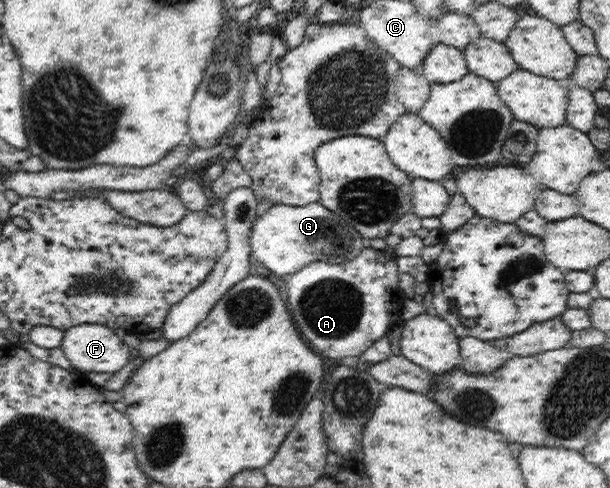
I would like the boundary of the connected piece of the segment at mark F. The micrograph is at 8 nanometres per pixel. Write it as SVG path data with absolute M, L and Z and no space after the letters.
M78 324L67 329L62 329L64 336L60 348L69 360L73 370L82 374L88 372L108 372L112 375L124 368L130 358L130 347L114 333L114 329L103 324Z

